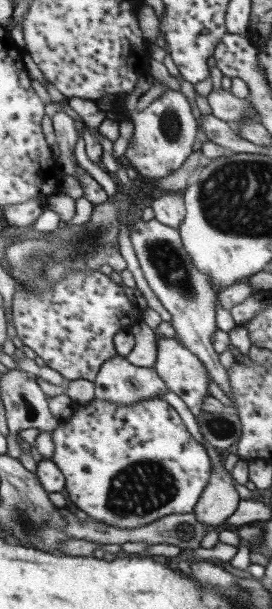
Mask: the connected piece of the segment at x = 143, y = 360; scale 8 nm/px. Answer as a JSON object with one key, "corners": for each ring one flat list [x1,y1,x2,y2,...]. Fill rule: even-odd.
{"corners":[[141,318,133,327,130,327,129,332,135,338,135,348,125,358,131,364,143,368,155,366,159,347,157,346,157,337,155,337,153,331,144,322,144,318]]}

